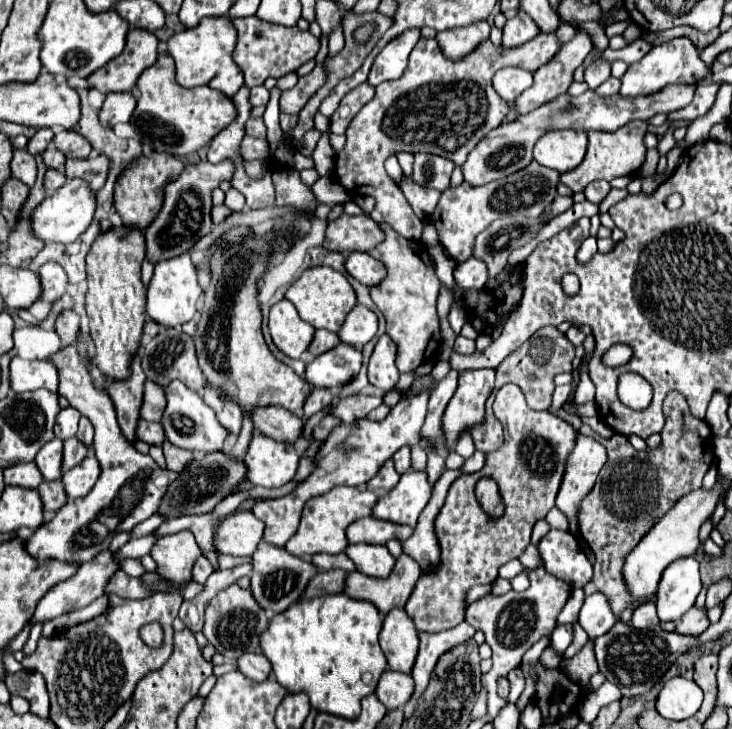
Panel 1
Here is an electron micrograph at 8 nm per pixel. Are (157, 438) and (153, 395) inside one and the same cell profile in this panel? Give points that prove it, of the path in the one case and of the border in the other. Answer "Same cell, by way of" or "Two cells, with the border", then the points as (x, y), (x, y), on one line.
Two cells, with the border (140, 417), (143, 418), (143, 420), (148, 420), (151, 422), (160, 422)

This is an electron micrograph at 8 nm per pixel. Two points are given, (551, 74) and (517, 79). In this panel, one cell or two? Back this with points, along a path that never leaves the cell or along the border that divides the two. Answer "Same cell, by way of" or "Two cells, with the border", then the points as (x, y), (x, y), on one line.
Two cells, with the border (513, 106), (515, 100), (523, 92), (525, 92), (525, 90), (528, 90), (533, 85), (534, 73)

